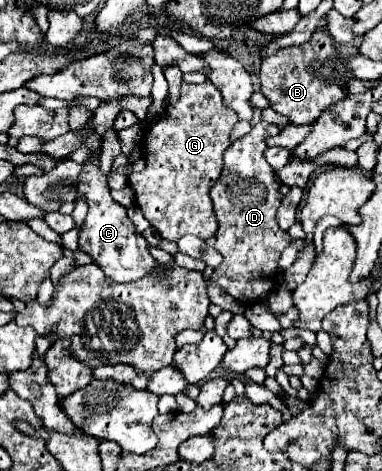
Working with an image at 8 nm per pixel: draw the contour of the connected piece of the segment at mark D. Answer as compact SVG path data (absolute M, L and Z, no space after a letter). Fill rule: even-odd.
M262 120L252 126L244 138L236 140L224 152L222 176L210 190L214 214L220 224L214 248L224 256L222 264L214 268L212 280L244 306L254 304L258 298L274 290L278 282L278 258L290 244L290 236L280 230L276 222L276 210L282 200L280 182L276 182L276 174L264 158L266 136L274 136L278 132L278 126Z

